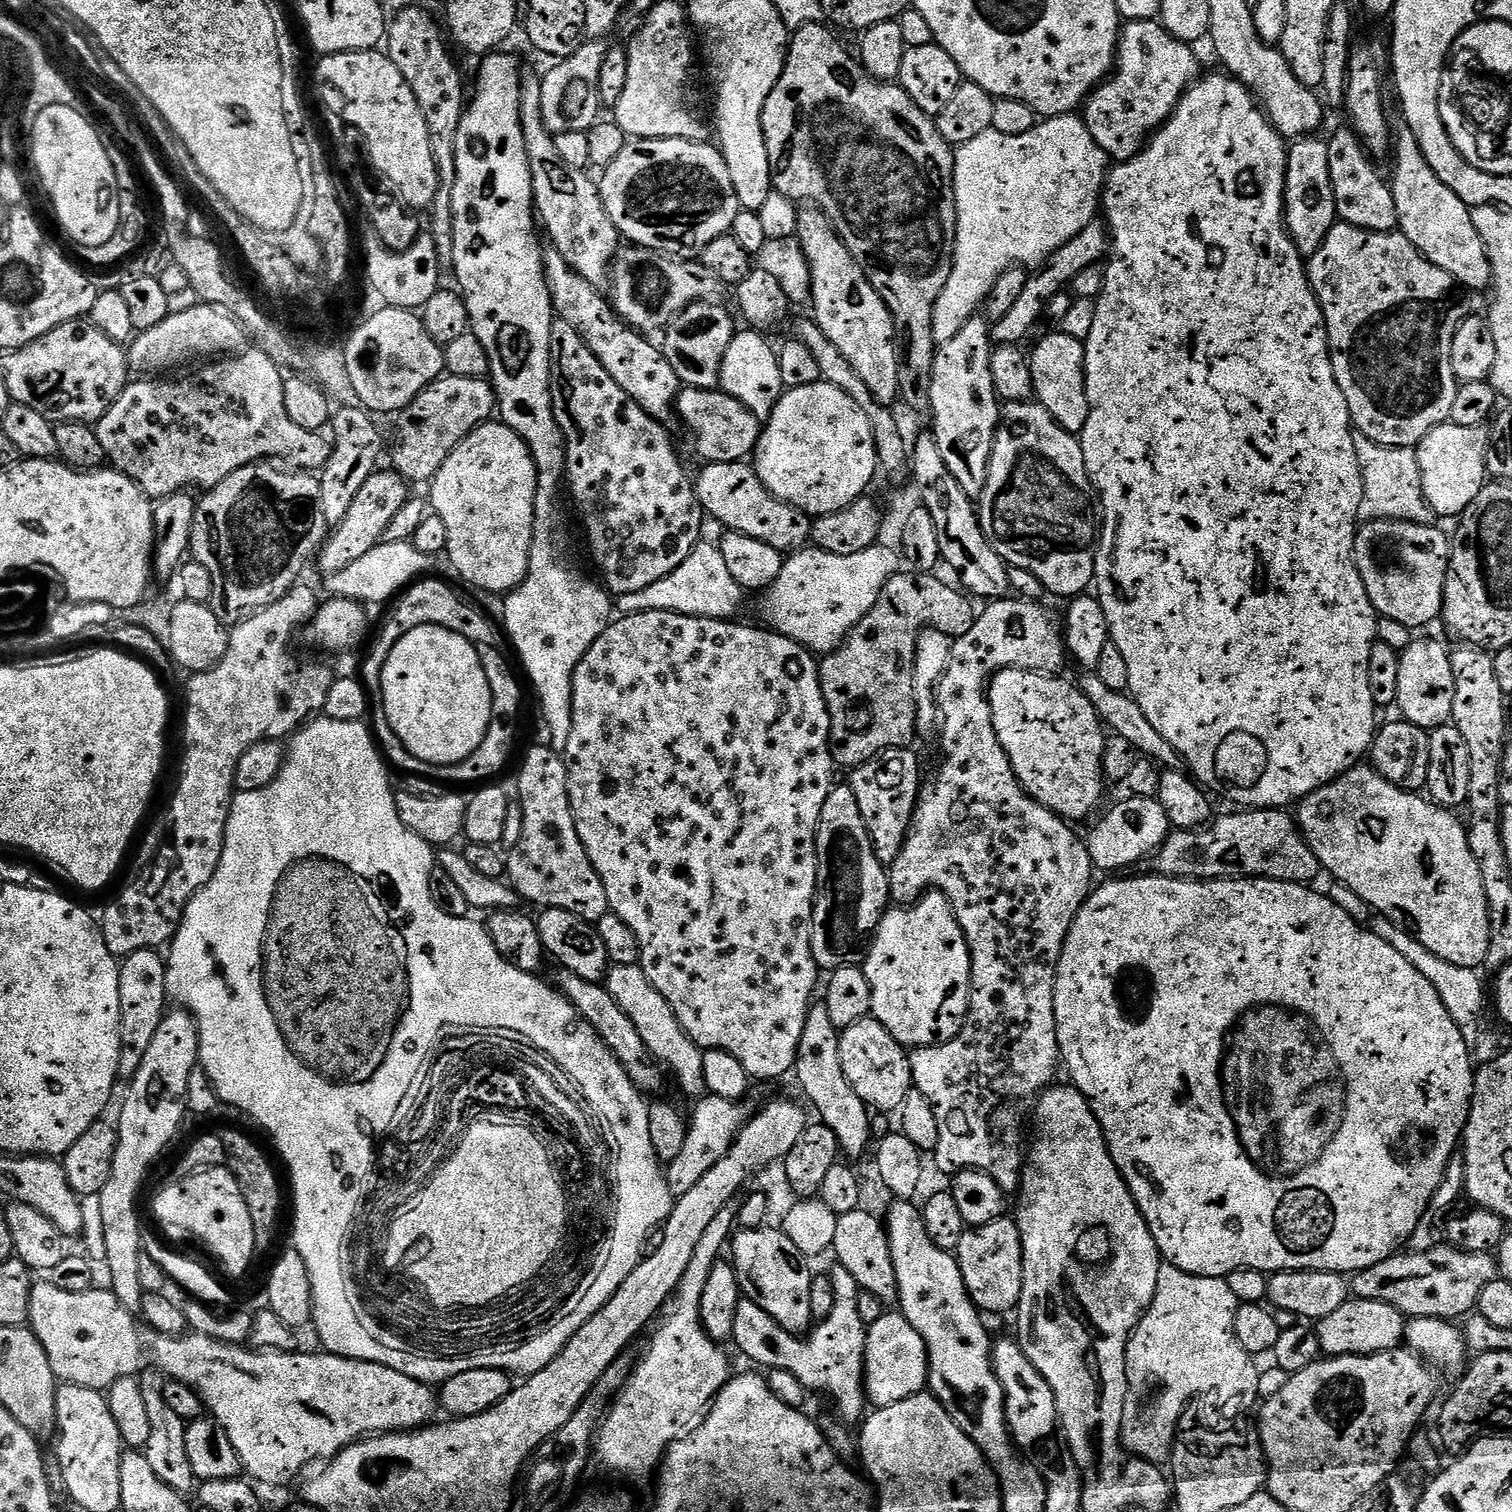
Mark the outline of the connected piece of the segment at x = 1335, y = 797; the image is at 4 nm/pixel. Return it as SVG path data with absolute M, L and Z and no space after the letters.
M1361 762L1346 774L1342 774L1337 780L1332 780L1326 786L1305 796L1303 800L1299 801L1294 815L1299 823L1300 832L1310 846L1310 850L1314 850L1321 869L1325 873L1329 872L1335 883L1344 884L1350 890L1354 890L1354 894L1358 894L1358 898L1362 898L1362 902L1371 906L1376 916L1385 916L1390 922L1407 928L1414 939L1422 942L1422 946L1426 946L1426 950L1430 950L1430 954L1438 954L1438 958L1446 958L1446 962L1454 962L1454 966L1479 969L1483 965L1486 950L1490 950L1490 914L1486 902L1486 886L1482 886L1482 873L1478 870L1478 862L1474 862L1474 854L1470 854L1467 827L1462 820L1460 824L1459 818L1456 817L1459 815L1455 811L1433 804L1431 799L1425 798L1423 795L1408 792L1405 788L1399 788L1386 782L1386 778L1377 774L1375 768Z

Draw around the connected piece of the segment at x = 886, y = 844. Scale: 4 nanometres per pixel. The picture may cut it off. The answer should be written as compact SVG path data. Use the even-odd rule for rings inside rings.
M891 748L851 773L850 783L854 798L858 798L858 810L862 810L862 822L866 822L878 862L885 866L891 866L894 858L902 854L912 816L916 813L916 802L920 799L920 760L914 753L912 748Z

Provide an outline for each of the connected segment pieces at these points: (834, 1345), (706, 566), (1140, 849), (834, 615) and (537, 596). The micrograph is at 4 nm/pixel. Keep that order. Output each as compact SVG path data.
M833 1265L828 1275L834 1288L836 1301L834 1310L824 1320L819 1321L801 1339L797 1333L782 1330L762 1306L741 1299L734 1318L732 1340L740 1347L740 1352L748 1360L761 1364L764 1370L788 1370L798 1378L798 1382L809 1393L821 1392L836 1403L835 1415L845 1425L863 1421L866 1416L866 1397L864 1394L864 1351L868 1329L858 1315L858 1294L854 1278L845 1267Z
M701 542L690 550L690 558L678 566L666 578L638 590L634 594L619 597L618 608L621 613L634 612L677 612L683 616L701 616L711 620L732 620L735 612L744 604L745 589L734 582L726 562L722 559L719 547L715 543Z
M1129 795L1128 800L1120 800L1096 825L1092 833L1086 836L1088 853L1092 859L1093 869L1108 874L1120 874L1131 864L1144 860L1153 855L1156 849L1163 844L1168 837L1170 825L1166 818L1166 810L1162 810L1160 801L1155 796L1142 798L1141 796Z
M884 542L871 544L858 554L843 556L830 554L815 546L800 549L791 553L782 566L782 574L763 593L760 608L764 611L764 621L774 632L780 632L786 638L798 642L813 654L827 654L843 644L846 637L874 610L874 602L878 602L878 594L882 594L882 586L890 577L896 575L902 568L902 556L895 547L887 548Z
M497 50L494 52L489 52L487 56L483 57L479 61L480 73L476 76L476 93L471 93L470 99L466 104L466 111L464 117L462 118L462 126L458 126L458 142L456 143L456 181L454 182L454 190L452 191L452 213L454 214L454 242L452 243L452 258L450 261L450 267L456 271L456 284L455 287L458 289L461 296L463 296L466 302L466 310L470 314L472 319L471 332L476 335L478 342L482 342L482 346L486 346L486 354L490 358L490 366L492 367L490 373L490 383L496 390L496 403L498 405L498 416L504 425L506 425L510 430L514 430L514 434L518 434L518 438L522 438L527 442L528 449L532 455L532 461L536 463L536 493L534 494L534 530L532 531L532 545L530 546L530 562L528 563L528 573L526 578L519 584L518 587L514 589L513 592L507 593L504 596L504 615L502 617L502 628L506 633L507 639L510 644L516 647L516 652L520 655L520 660L524 663L523 675L526 677L528 675L528 680L532 683L532 688L534 691L540 695L540 712L544 715L544 724L548 727L548 732L552 735L552 741L550 741L551 747L556 750L562 750L566 746L566 742L570 738L570 730L572 729L572 679L574 678L574 670L578 670L578 662L582 662L582 658L586 654L586 650L590 650L590 646L594 646L594 642L598 642L598 638L601 634L608 628L608 625L613 623L614 615L612 616L612 608L614 612L614 600L610 595L607 588L601 586L595 579L587 580L578 569L572 568L572 564L568 561L568 520L564 517L564 504L560 501L560 488L562 492L562 485L566 480L566 473L564 471L564 435L562 430L558 426L558 422L554 418L554 410L552 409L552 322L554 319L554 313L552 310L552 295L548 289L548 282L546 280L546 274L544 273L544 254L545 249L540 248L540 240L536 237L536 228L538 232L538 220L534 215L534 205L532 203L532 171L530 170L530 158L528 157L528 151L526 150L526 138L522 134L522 118L520 117L520 93L522 91L522 71L520 72L520 60L516 56L511 56L508 50Z

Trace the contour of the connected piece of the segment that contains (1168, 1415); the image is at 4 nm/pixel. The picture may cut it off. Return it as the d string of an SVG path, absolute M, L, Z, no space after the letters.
M1161 1263L1154 1302L1144 1313L1140 1325L1132 1332L1126 1350L1128 1383L1133 1389L1142 1387L1148 1376L1153 1376L1160 1383L1160 1397L1149 1412L1144 1412L1141 1416L1125 1415L1120 1439L1125 1449L1133 1456L1139 1460L1148 1460L1157 1466L1163 1465L1163 1460L1165 1463L1173 1452L1179 1419L1189 1403L1198 1397L1207 1396L1213 1406L1219 1407L1223 1405L1223 1400L1230 1400L1236 1394L1243 1393L1244 1407L1248 1410L1257 1407L1261 1369L1256 1368L1257 1361L1253 1356L1242 1350L1242 1342L1238 1342L1238 1334L1234 1334L1234 1318L1240 1306L1234 1298L1234 1293L1230 1291L1227 1279L1218 1276L1195 1276L1178 1270L1170 1263Z

